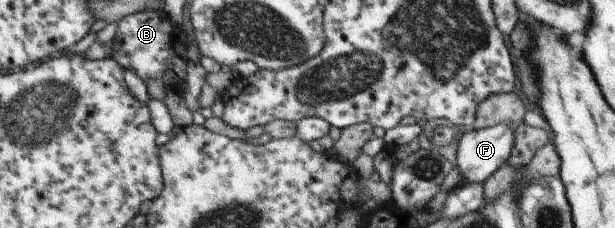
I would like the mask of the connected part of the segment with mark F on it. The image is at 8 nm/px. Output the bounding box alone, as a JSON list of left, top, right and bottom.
[456,124,516,185]

